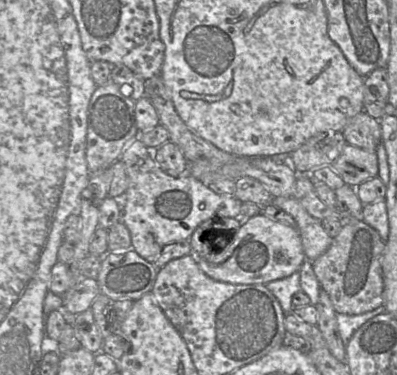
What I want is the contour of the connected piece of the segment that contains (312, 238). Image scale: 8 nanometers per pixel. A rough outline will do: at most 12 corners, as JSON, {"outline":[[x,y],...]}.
{"outline":[[294,197],[272,205],[297,223],[306,258],[314,261],[331,245],[322,221]]}

